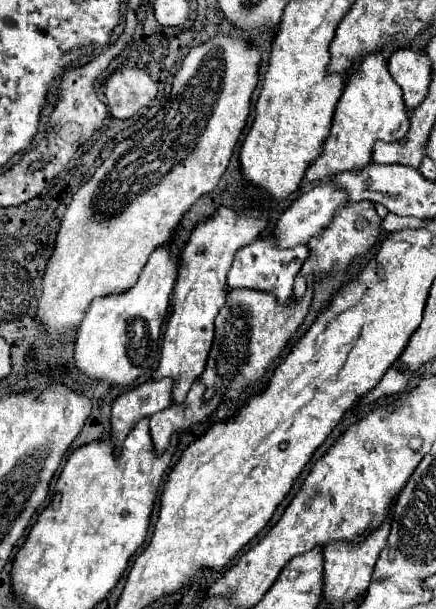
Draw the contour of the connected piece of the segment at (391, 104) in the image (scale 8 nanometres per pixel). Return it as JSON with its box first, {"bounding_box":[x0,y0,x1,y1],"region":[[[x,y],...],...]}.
{"bounding_box":[305,52,409,182],"region":[[[375,52],[371,56],[365,56],[365,60],[361,60],[361,64],[357,66],[357,70],[347,78],[345,82],[345,90],[339,98],[339,104],[335,108],[333,114],[333,122],[331,122],[331,130],[329,136],[323,144],[323,152],[321,156],[315,158],[315,164],[311,164],[305,172],[305,182],[317,182],[317,180],[327,180],[333,178],[339,172],[345,170],[359,170],[365,164],[371,162],[371,152],[373,152],[373,144],[377,140],[385,140],[385,142],[397,142],[407,134],[409,128],[409,114],[407,114],[407,106],[403,102],[403,92],[401,88],[395,84],[395,80],[391,78],[389,70],[387,70],[387,60],[381,52]]]}

